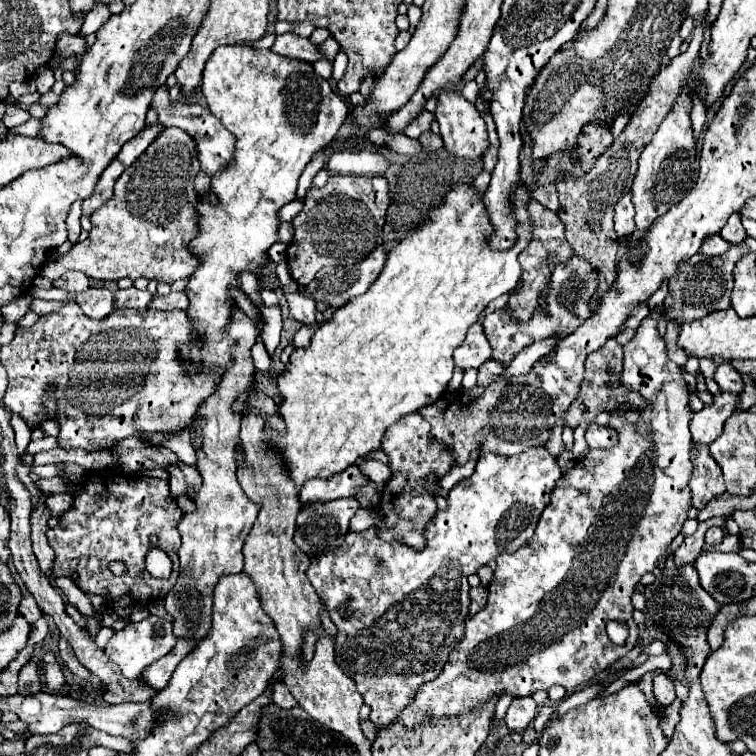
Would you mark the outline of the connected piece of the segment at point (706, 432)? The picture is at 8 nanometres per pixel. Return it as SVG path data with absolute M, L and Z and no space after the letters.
M720 392L712 398L714 398L712 404L704 406L690 420L690 430L692 430L694 442L704 442L704 444L714 442L722 434L722 426L724 426L726 418L736 412L738 394Z

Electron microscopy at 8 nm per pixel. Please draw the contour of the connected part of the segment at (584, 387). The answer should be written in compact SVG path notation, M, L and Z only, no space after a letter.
M608 340L600 350L592 352L586 358L586 372L584 380L580 384L578 398L570 404L570 408L564 412L564 422L572 430L578 428L580 420L594 420L604 410L618 410L618 408L632 408L632 410L644 410L646 400L636 390L628 390L620 376L622 376L622 362L624 362L624 350L616 340Z

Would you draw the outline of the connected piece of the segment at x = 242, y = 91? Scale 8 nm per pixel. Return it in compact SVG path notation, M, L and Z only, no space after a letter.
M240 44L240 46L220 46L220 48L216 48L214 54L210 56L210 60L206 62L200 90L202 90L202 94L206 96L208 110L210 110L218 120L222 120L222 124L226 124L226 128L236 136L236 146L234 146L234 158L232 158L232 162L230 162L226 168L222 168L220 172L216 172L216 174L212 176L212 184L210 184L210 188L208 188L208 194L214 194L214 196L216 196L216 204L210 204L210 202L208 202L208 194L206 194L206 196L200 196L198 202L196 202L196 212L198 212L198 236L196 236L194 240L190 240L190 244L188 244L190 254L196 256L196 258L200 260L200 264L198 264L198 268L194 270L194 274L190 276L190 280L188 280L188 284L186 284L186 288L184 288L184 292L188 294L188 300L190 300L190 306L186 308L186 316L188 316L188 320L190 320L190 324L192 324L194 342L190 342L190 344L178 348L178 350L180 350L180 360L186 360L186 362L190 362L190 364L204 364L206 368L220 366L224 372L220 374L220 384L218 384L216 392L210 394L206 400L202 400L202 404L198 406L198 410L196 410L196 414L194 414L194 430L198 432L198 436L196 436L196 440L194 440L194 448L196 448L196 452L198 452L198 450L204 452L204 458L198 458L198 460L196 460L196 470L198 470L200 476L202 476L202 486L200 486L198 490L188 490L188 496L194 500L196 510L184 514L184 518L182 518L180 524L178 524L178 530L180 530L180 534L182 534L182 546L180 546L180 550L178 550L178 556L180 556L180 576L178 576L176 588L172 588L172 590L168 592L168 598L164 600L164 602L166 602L168 614L174 616L174 622L172 622L174 634L176 634L176 636L184 636L184 638L200 638L200 632L208 632L208 630L210 630L208 620L198 618L198 616L212 616L212 594L214 594L214 588L216 588L216 582L220 580L220 576L224 576L224 574L238 574L238 572L242 570L242 566L244 566L242 544L244 544L244 538L246 538L248 530L252 528L252 522L256 520L256 514L258 514L258 506L244 494L244 490L242 490L242 486L240 486L240 482L238 482L238 478L236 478L236 470L238 470L236 454L240 452L240 420L242 420L244 414L238 412L238 410L234 410L232 404L238 402L244 394L248 396L248 392L254 390L254 374L256 374L256 368L254 368L254 362L252 362L250 348L252 348L252 346L256 344L256 340L260 338L262 328L264 328L264 320L262 320L262 316L258 316L258 318L260 318L258 322L252 320L252 318L248 318L248 316L238 308L236 300L234 300L232 294L230 294L230 288L240 288L238 276L240 276L242 272L252 272L252 274L256 274L256 276L258 276L258 288L260 288L260 290L266 288L266 286L270 286L270 284L280 284L274 266L268 266L270 260L268 260L268 254L266 254L268 248L270 248L272 244L278 242L278 228L280 228L280 216L278 216L278 212L280 212L280 208L282 208L284 204L296 200L298 178L300 178L302 170L306 168L308 160L312 160L312 156L314 156L320 148L324 148L328 142L332 142L332 140L336 138L338 128L344 124L344 120L346 120L346 116L348 116L348 106L344 104L344 100L342 100L338 94L334 94L334 90L330 88L328 80L320 78L320 76L312 70L312 66L310 66L308 62L302 62L302 60L290 60L290 58L278 56L278 54L274 54L272 50L254 50L254 48L248 46L248 44Z

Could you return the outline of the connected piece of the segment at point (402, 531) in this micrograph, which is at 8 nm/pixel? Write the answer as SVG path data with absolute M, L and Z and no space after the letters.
M418 412L400 418L400 422L392 424L386 430L382 438L382 450L388 456L388 466L392 470L392 476L384 484L380 504L376 506L378 512L376 530L380 532L378 536L384 542L396 540L420 552L426 546L424 528L436 516L436 502L434 502L436 492L428 488L428 476L430 474L436 474L438 478L444 476L454 466L454 456L450 450L446 450L442 442L438 440L434 442L430 438L430 426Z

